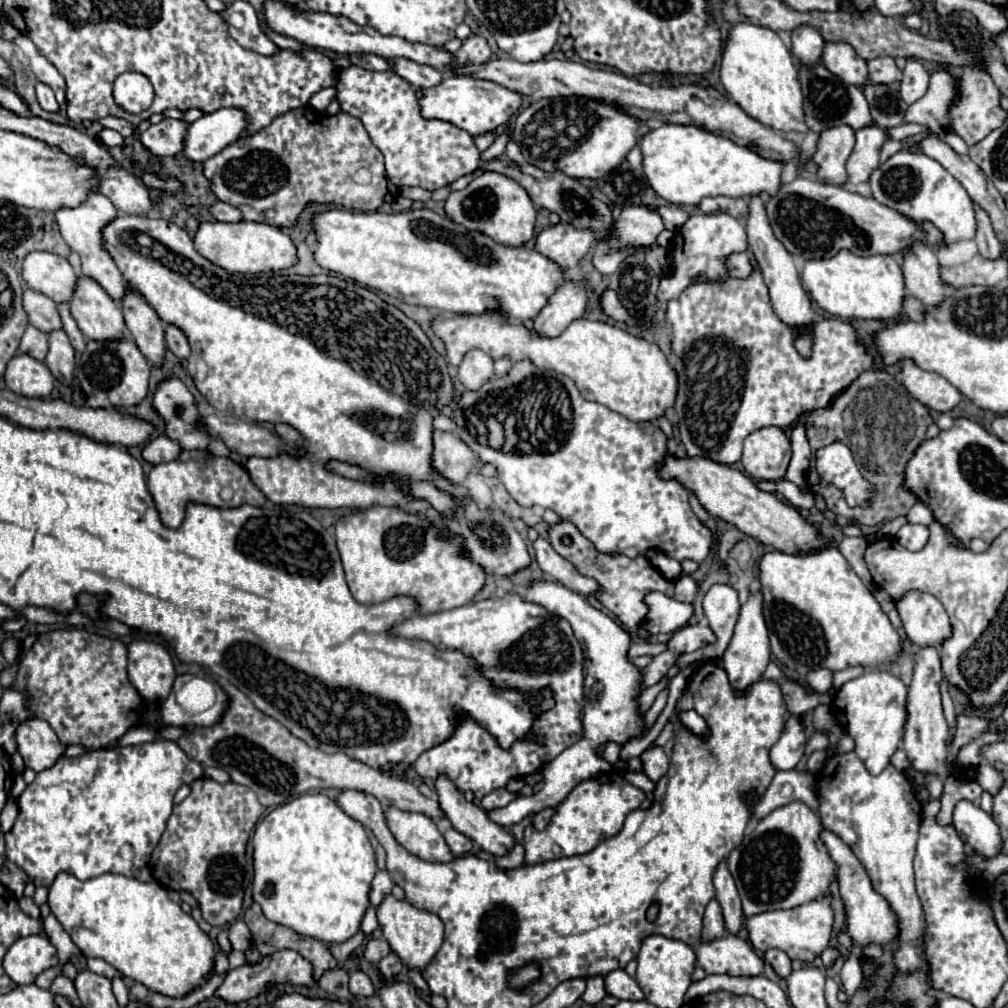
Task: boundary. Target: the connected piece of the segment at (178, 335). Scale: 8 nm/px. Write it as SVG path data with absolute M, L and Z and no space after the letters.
M170 323L166 325L166 345L178 359L187 359L190 355L188 337L184 337L182 329L178 329L176 325L170 325Z

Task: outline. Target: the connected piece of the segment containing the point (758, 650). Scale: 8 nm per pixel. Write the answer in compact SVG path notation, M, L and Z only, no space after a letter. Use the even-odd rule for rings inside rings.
M756 591L756 593L750 593L748 601L740 609L734 637L722 657L722 667L726 669L734 689L746 689L750 683L762 677L768 661L770 661L770 645L768 645L768 627L762 615L762 591Z

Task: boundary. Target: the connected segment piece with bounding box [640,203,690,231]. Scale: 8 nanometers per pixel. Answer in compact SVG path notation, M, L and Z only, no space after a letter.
M640 203L648 209L656 209L656 213L660 213L662 221L664 221L664 227L668 231L676 231L680 229L680 225L684 225L684 221L688 221L690 213L684 211L682 207L674 207L674 205L664 205L664 207L654 207L654 205L646 205L646 203Z

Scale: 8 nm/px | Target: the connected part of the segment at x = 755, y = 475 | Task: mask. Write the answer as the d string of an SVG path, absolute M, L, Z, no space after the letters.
M764 427L744 441L742 465L754 481L780 481L792 457L790 441L780 427Z

